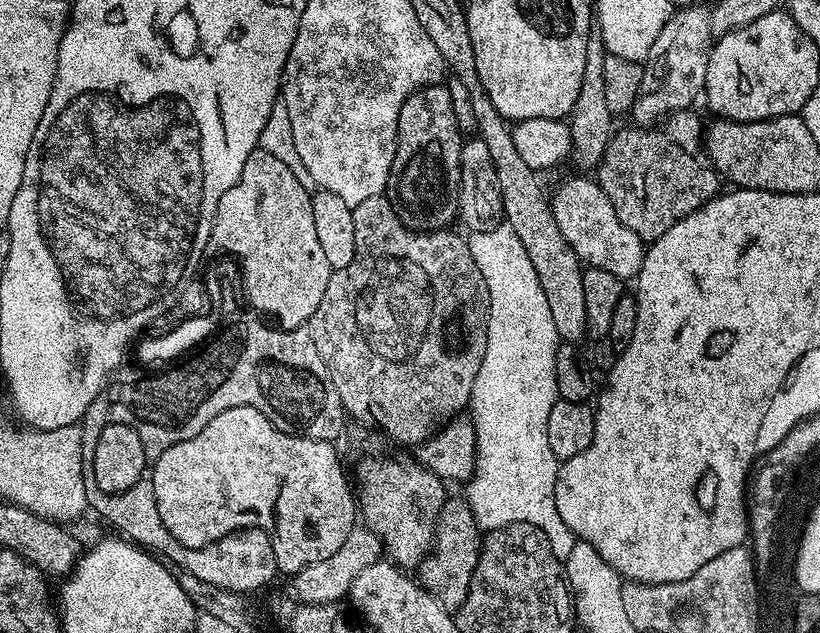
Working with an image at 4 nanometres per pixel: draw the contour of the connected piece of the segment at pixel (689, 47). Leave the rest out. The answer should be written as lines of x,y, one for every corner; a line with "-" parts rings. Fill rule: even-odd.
692,4
689,8
677,7
662,28
662,34
654,38
648,59
643,61
642,86
630,113
631,123
648,130
656,126
659,120
667,121
676,111
691,109
696,104
695,100
701,99
706,82
708,53
713,43
709,9
700,4

